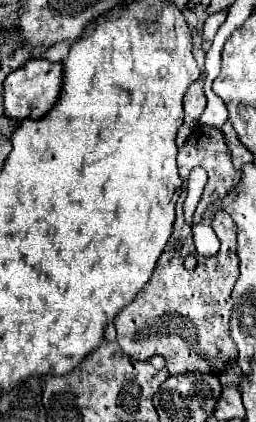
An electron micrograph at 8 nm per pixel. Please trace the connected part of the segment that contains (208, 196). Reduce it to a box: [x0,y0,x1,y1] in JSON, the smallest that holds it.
[178,127,240,223]

